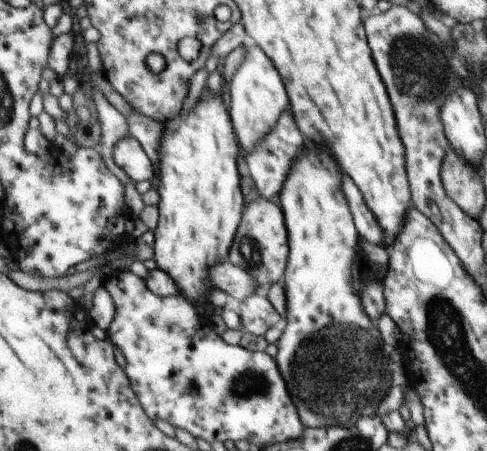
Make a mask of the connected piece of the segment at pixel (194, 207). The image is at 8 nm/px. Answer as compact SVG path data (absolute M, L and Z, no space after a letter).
M205 87L193 111L183 119L179 116L165 123L166 130L162 139L160 185L160 222L154 231L153 257L159 268L166 271L176 283L181 294L192 304L205 306L209 293L214 289L210 270L217 264L229 260L235 235L241 227L241 217L245 212L245 197L241 191L241 175L237 159L241 155L237 143L233 120L230 116L229 102L226 97L212 94Z

